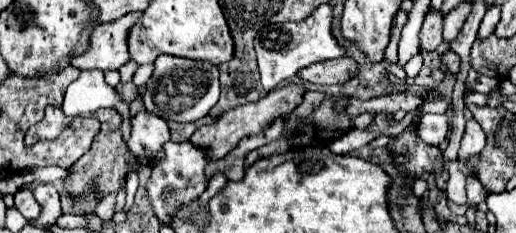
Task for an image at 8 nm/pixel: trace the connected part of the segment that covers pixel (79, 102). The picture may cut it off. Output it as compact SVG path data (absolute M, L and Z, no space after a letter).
M83 70L81 76L67 88L63 112L67 116L85 116L89 112L95 112L99 108L115 108L123 116L121 132L125 142L131 136L131 124L129 124L129 104L121 102L115 94L115 88L111 88L103 80L101 70Z

